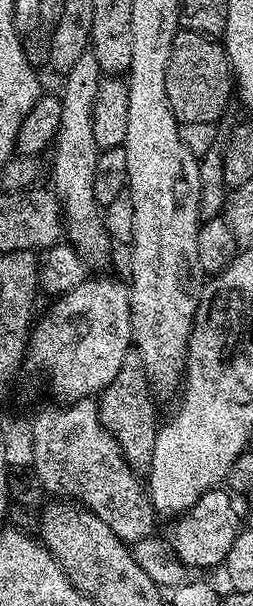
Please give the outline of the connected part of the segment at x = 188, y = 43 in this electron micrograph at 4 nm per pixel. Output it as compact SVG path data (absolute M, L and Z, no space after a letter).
M177 31L170 50L170 62L166 66L166 98L180 124L216 124L219 121L228 103L234 100L232 64L219 39L203 36L200 32Z

